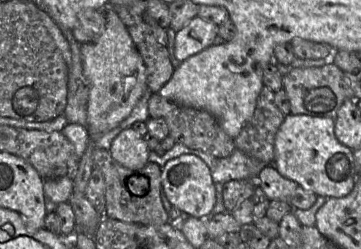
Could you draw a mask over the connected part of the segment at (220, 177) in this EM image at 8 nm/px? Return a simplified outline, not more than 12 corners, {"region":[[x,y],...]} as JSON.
{"region":[[236,149],[211,171],[216,193],[229,181],[256,180],[266,163]]}

